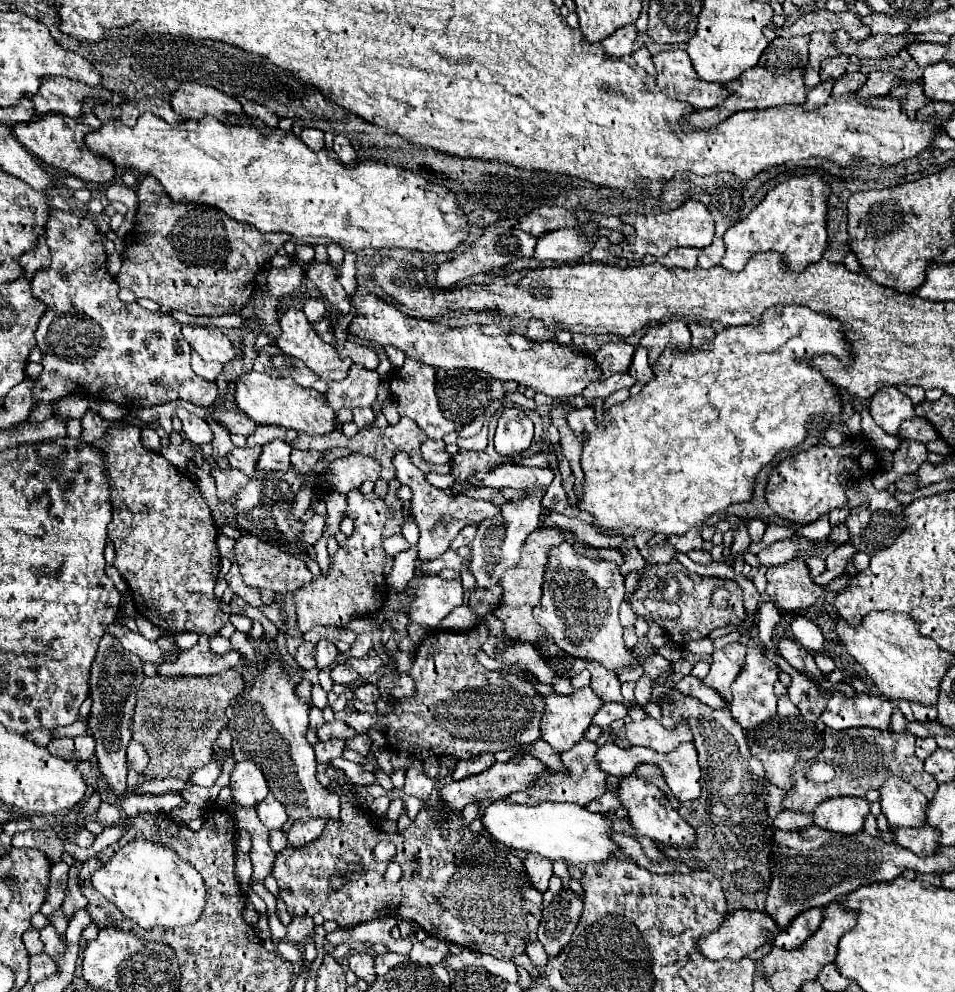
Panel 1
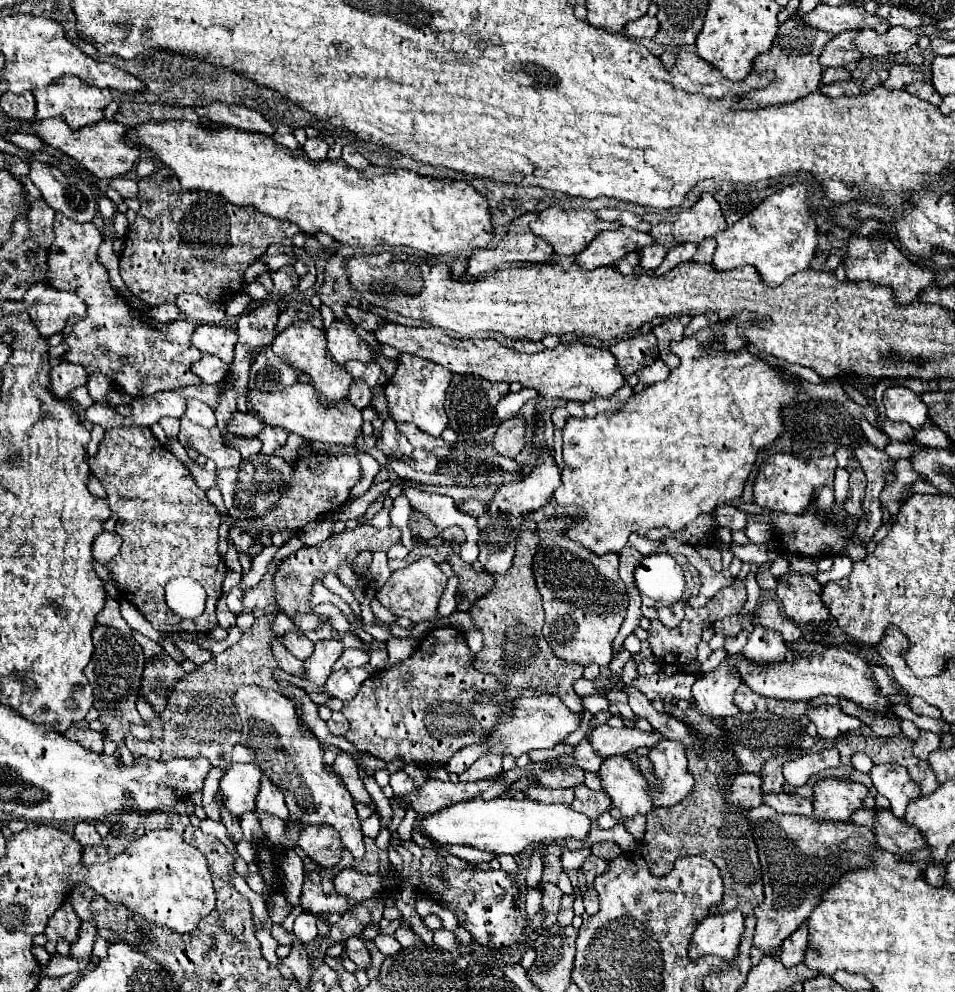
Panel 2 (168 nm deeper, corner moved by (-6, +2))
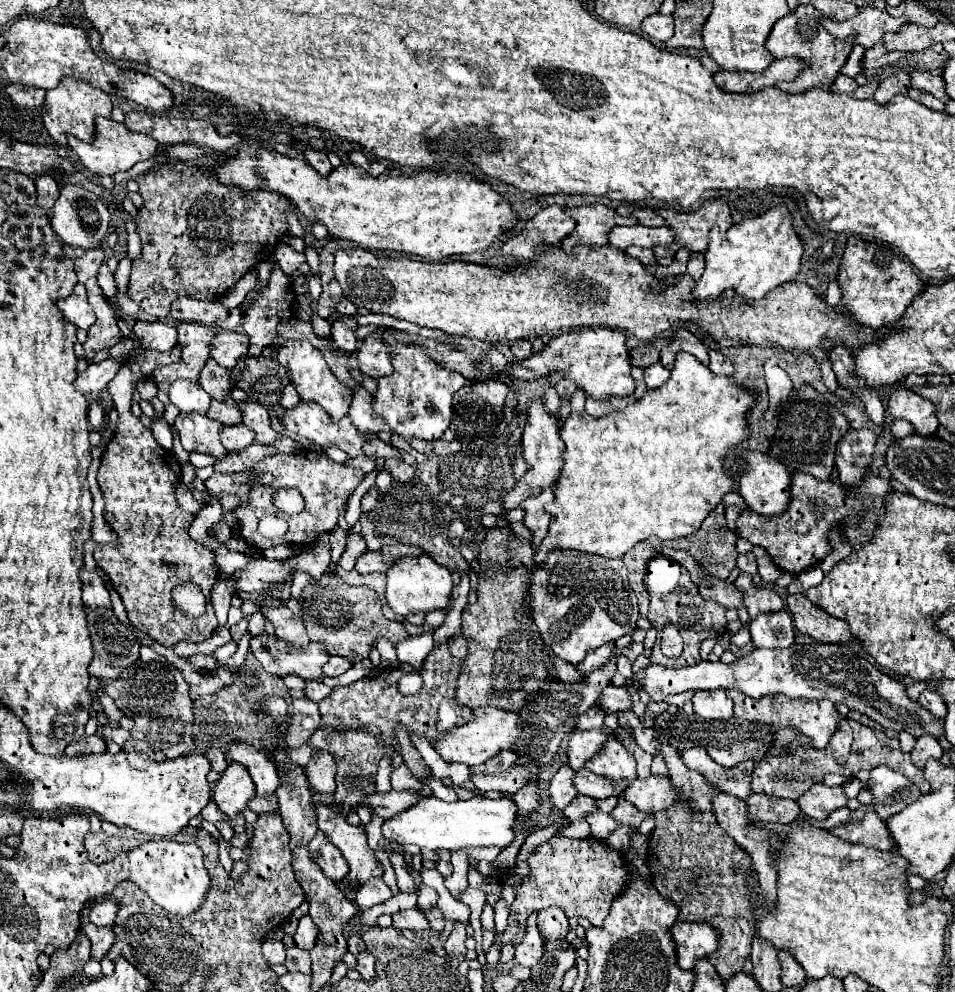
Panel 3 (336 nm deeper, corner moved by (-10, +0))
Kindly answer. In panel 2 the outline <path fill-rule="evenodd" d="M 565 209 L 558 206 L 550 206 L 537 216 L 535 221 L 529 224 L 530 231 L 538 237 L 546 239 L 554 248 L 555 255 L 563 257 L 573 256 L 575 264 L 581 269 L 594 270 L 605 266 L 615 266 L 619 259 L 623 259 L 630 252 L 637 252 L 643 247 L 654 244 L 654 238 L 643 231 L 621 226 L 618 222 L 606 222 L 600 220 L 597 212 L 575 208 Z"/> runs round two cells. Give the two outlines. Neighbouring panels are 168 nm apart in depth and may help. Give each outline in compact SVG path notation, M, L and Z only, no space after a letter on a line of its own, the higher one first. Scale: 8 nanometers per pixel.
M550 206L550 208L541 211L541 213L537 215L537 219L529 224L530 231L533 231L538 237L546 239L554 248L555 255L557 256L571 257L577 255L580 251L584 250L601 231L614 230L620 225L619 221L601 221L597 216L597 212L586 211L579 208L575 208L576 211L572 211L573 209L574 208L565 209L558 206Z
M621 226L601 231L584 250L573 256L573 260L584 270L614 267L626 254L642 250L643 247L654 244L654 240L646 232Z

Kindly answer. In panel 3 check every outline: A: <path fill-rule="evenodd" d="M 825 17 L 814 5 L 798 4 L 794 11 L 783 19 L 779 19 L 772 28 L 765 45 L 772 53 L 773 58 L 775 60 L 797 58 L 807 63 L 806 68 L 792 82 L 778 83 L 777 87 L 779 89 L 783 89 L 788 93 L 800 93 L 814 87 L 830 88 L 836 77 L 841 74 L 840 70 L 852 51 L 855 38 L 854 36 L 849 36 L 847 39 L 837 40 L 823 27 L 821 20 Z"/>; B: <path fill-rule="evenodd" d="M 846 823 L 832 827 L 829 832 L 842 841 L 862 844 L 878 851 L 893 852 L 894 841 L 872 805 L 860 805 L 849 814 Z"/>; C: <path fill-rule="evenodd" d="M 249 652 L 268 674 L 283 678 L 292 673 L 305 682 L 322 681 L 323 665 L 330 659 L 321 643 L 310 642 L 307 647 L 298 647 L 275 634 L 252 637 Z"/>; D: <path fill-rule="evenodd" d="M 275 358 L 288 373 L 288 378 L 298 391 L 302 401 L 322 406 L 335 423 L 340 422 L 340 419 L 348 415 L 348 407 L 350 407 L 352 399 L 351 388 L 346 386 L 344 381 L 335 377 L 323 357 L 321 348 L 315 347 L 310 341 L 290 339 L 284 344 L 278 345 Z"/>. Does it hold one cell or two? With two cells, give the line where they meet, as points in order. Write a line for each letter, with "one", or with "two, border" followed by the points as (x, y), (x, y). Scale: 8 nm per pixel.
A: one
B: one
C: one
D: one

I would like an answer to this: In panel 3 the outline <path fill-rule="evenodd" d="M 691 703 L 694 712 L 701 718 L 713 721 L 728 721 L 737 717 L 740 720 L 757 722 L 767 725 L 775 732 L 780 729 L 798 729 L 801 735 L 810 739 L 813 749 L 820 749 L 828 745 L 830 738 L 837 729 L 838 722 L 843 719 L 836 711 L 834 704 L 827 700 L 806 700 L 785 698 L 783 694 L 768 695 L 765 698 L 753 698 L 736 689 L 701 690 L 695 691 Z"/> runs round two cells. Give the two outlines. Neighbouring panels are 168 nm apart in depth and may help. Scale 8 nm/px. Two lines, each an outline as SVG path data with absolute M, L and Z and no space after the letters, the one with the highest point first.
M736 689L725 690L733 701L733 717L740 720L757 722L767 725L775 732L780 729L798 729L801 735L810 739L813 749L820 749L828 745L830 738L837 729L838 722L843 719L836 711L834 704L827 700L806 700L785 698L783 694L768 695L765 698L753 698Z
M725 690L695 691L691 703L701 718L713 721L733 719L733 701Z

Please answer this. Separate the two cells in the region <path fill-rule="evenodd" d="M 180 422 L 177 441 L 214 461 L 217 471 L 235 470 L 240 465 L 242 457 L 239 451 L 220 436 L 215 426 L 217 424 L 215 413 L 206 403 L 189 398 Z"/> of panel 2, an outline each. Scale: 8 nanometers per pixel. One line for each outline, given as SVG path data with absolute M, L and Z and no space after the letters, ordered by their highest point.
M189 398L186 401L184 415L195 425L208 429L215 427L217 424L213 409L198 399Z
M185 415L180 418L180 422L177 441L214 461L217 471L235 470L240 465L242 457L239 451L227 444L216 426L208 429L195 425Z

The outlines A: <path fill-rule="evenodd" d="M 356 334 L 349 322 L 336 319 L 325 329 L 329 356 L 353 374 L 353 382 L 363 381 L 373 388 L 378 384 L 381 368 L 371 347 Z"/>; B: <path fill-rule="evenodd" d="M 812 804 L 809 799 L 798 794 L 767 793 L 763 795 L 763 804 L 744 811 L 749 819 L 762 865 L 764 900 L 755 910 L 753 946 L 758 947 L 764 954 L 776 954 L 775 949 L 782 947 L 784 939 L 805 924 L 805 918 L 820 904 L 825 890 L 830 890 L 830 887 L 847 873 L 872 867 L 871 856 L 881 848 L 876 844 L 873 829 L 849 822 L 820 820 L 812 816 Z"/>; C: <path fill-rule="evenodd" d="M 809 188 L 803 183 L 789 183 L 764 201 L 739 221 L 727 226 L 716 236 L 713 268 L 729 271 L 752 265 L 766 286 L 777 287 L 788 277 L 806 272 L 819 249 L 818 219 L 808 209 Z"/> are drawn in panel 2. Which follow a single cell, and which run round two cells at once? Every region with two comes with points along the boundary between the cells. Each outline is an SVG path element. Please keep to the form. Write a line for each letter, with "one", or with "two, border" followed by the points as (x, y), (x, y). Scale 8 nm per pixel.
A: two, border (374, 361), (350, 359), (342, 365)
B: two, border (763, 804), (771, 806), (777, 812), (811, 816)
C: one

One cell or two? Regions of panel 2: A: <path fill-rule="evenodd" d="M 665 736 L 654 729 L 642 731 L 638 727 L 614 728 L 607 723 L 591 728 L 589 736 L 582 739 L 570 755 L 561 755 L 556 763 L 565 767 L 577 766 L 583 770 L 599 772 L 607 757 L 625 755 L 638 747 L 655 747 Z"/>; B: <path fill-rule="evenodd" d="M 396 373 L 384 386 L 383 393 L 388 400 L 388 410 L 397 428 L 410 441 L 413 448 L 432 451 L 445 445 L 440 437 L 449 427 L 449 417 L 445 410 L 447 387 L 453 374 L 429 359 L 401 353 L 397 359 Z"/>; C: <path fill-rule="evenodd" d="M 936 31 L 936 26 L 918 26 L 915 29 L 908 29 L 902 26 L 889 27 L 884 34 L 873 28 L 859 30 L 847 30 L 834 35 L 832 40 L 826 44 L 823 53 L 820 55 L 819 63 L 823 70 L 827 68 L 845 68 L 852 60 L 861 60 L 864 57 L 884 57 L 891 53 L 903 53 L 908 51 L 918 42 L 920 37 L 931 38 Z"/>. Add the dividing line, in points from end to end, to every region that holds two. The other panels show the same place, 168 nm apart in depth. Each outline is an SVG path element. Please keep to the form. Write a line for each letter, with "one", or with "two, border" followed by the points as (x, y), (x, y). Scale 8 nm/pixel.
A: two, border (588, 737), (591, 747), (605, 758)
B: two, border (397, 422), (408, 421), (414, 423), (422, 430), (440, 438)
C: two, border (857, 30), (852, 44), (862, 55)

